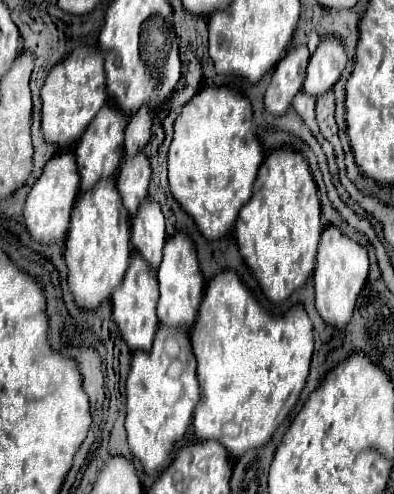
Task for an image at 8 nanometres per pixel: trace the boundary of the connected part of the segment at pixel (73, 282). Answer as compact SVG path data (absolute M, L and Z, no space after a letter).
M108 177L98 181L94 189L82 193L72 211L64 259L68 265L68 289L74 303L82 309L96 309L110 301L114 289L122 283L130 257L130 219L116 189L116 181Z

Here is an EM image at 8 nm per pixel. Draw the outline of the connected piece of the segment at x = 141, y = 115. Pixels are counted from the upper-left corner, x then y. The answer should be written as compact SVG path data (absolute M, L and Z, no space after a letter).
M142 107L138 113L130 117L130 123L126 127L126 143L124 143L124 157L132 157L140 153L148 139L150 139L150 127L152 127L152 113L148 107Z

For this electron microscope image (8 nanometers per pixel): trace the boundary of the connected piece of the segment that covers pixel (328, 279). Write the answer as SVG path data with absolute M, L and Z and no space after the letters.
M326 227L318 247L318 259L314 269L314 289L316 289L316 309L324 323L344 329L354 313L356 299L368 277L368 253L356 241L340 233L338 227Z

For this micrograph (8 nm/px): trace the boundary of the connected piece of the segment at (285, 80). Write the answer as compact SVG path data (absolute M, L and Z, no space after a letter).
M300 45L290 49L286 57L276 65L272 81L264 95L264 107L268 113L284 115L286 109L292 105L292 99L302 89L308 59L308 47Z

